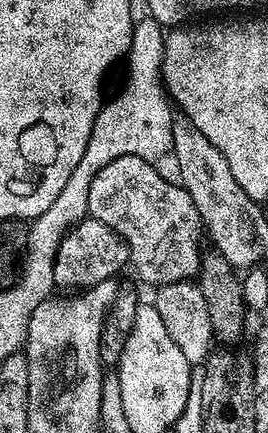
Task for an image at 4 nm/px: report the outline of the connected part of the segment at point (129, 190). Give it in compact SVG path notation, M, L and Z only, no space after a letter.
M134 155L122 156L105 165L92 180L87 208L89 217L95 218L125 240L130 250L129 265L132 270L134 266L139 280L147 282L150 288L197 279L204 253L204 227L200 212L196 212L196 204L192 204L192 196L188 196L188 192L177 181L169 182L156 167L153 161Z

